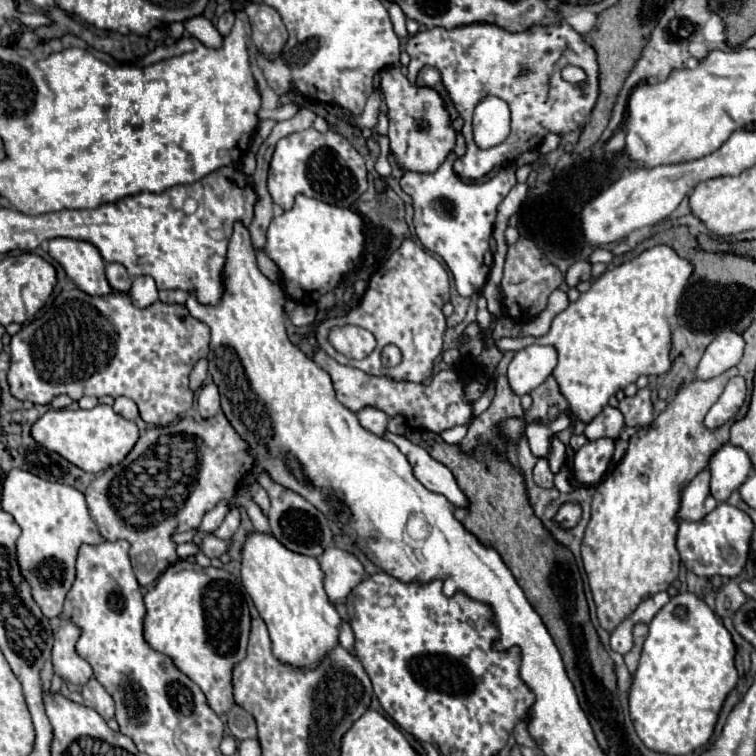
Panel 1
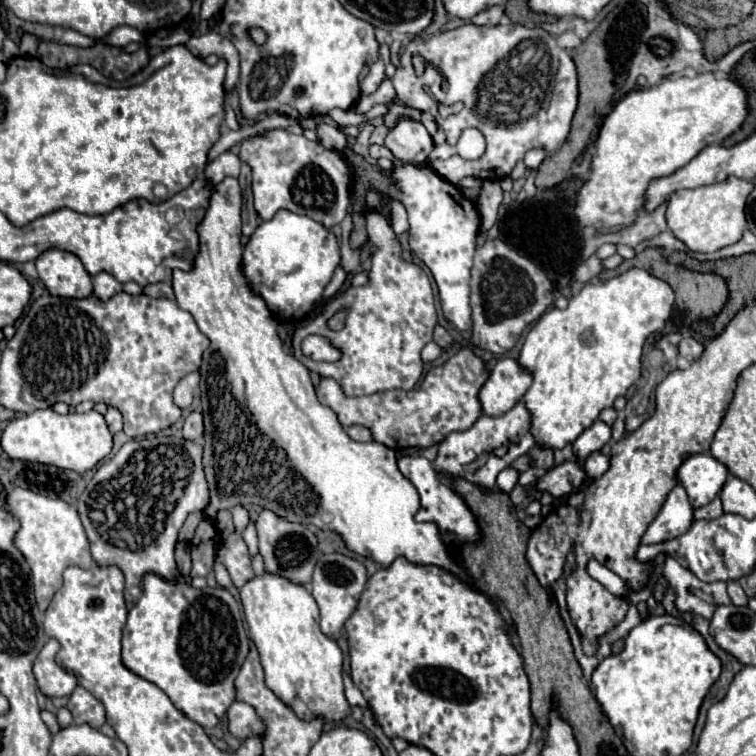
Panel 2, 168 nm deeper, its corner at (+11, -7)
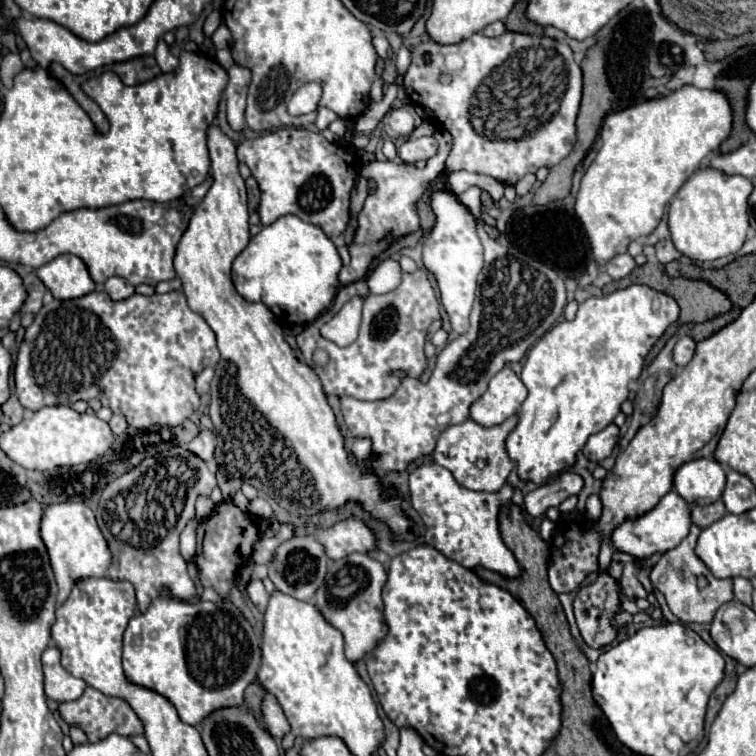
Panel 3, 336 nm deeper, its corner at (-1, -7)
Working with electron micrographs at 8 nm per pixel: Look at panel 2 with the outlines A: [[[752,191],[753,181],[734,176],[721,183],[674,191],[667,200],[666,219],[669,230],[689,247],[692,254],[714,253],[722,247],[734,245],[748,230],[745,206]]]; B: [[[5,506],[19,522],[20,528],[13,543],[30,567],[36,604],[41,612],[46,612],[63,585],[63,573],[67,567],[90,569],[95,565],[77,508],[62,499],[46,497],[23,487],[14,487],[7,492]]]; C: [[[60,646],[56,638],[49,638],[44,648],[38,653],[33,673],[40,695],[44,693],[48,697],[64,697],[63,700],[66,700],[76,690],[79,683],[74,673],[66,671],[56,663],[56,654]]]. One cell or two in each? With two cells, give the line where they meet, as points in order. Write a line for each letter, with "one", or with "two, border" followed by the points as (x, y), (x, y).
A: one
B: one
C: one

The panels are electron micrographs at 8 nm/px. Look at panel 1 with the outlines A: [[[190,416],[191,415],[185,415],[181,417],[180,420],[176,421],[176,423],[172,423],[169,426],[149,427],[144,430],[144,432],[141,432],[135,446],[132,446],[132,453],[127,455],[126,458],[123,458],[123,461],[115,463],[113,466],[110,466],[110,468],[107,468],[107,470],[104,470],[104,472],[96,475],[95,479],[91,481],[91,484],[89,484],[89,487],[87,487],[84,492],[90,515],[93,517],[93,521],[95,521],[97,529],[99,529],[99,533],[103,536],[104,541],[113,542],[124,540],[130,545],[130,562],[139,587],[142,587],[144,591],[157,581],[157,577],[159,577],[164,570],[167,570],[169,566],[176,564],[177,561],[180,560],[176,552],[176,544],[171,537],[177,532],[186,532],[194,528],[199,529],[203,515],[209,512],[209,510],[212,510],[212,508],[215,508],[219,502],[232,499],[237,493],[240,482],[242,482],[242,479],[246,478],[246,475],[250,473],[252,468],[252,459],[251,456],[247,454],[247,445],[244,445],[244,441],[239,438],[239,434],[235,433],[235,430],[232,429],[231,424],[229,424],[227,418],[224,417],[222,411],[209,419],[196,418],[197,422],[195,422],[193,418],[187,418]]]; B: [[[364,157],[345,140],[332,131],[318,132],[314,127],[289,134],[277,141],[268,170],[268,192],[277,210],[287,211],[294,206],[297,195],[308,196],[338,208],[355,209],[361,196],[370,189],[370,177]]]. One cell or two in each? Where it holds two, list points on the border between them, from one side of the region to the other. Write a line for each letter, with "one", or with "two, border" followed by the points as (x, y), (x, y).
A: one
B: one

